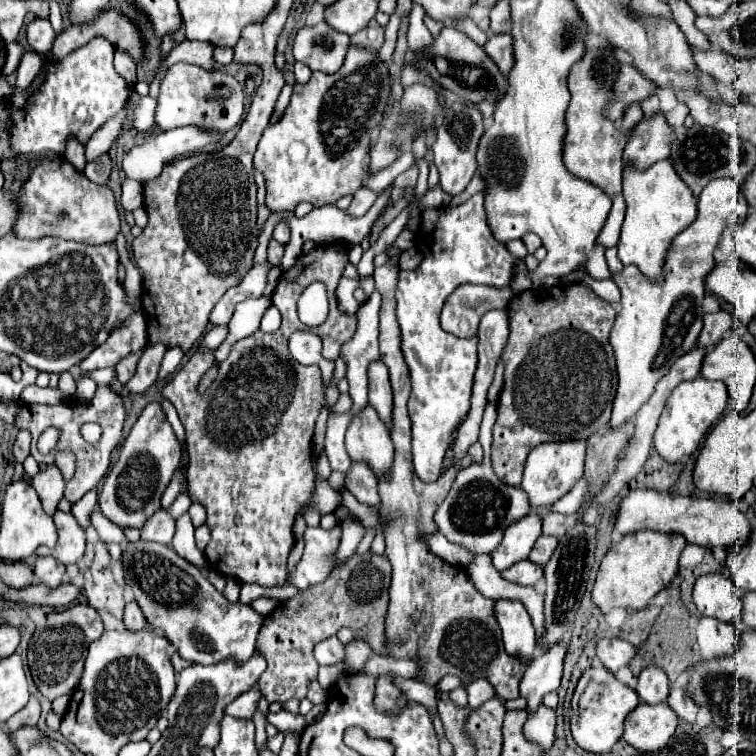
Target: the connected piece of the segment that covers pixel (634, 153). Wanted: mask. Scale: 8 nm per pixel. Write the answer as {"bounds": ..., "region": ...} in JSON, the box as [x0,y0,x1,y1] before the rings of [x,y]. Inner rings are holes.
{"bounds":[624,111,676,169],"region":[[[662,111],[650,119],[642,119],[628,137],[624,161],[632,161],[638,169],[646,169],[656,161],[668,159],[674,137],[676,131],[668,125]]]}

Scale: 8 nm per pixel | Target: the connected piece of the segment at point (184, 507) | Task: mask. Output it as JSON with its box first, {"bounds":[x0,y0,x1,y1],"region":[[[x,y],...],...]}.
{"bounds":[168,491,192,519],"region":[[[182,491],[182,493],[176,497],[176,501],[172,503],[172,507],[168,509],[168,513],[170,513],[174,519],[178,519],[182,513],[186,513],[186,511],[188,511],[190,503],[192,503],[192,499],[190,499],[188,491]]]}

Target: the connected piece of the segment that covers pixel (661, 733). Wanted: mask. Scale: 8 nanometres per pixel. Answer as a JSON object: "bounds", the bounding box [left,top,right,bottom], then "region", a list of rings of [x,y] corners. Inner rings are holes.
{"bounds":[624,705,678,753],"region":[[[638,705],[624,723],[624,741],[632,745],[638,751],[650,753],[660,751],[668,745],[670,737],[674,735],[678,725],[678,717],[672,713],[672,709],[662,705]]]}

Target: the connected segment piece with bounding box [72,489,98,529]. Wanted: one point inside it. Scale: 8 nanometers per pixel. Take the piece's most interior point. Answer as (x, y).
(81, 509)

